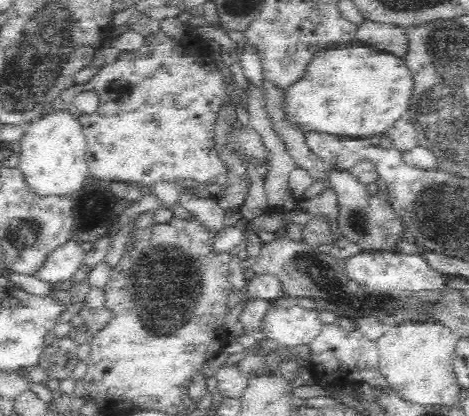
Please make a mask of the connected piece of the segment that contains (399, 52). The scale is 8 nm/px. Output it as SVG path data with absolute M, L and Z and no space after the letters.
M365 20L358 26L356 38L369 45L369 48L387 52L397 58L403 58L408 52L409 38L406 29L391 24Z

